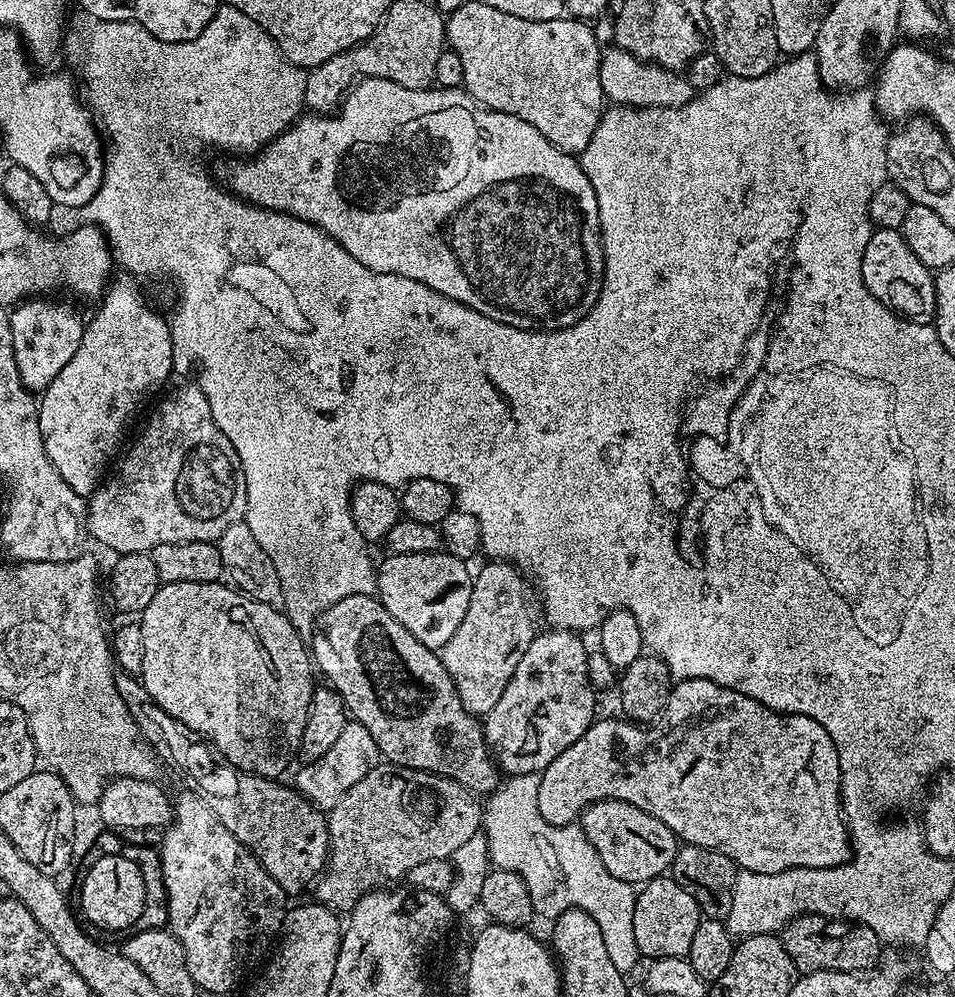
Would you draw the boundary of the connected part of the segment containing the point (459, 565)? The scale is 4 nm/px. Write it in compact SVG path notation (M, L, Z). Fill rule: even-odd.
M446 551L431 552L430 554L398 554L397 556L385 555L385 560L378 564L376 573L375 595L382 606L390 610L390 618L394 622L402 622L422 646L439 650L454 638L458 626L462 626L462 618L466 618L466 606L472 601L473 573L468 573L469 565L463 560L454 558Z

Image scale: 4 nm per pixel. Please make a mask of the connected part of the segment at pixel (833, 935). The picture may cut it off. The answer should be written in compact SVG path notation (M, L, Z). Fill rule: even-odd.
M796 916L780 929L778 935L786 954L790 954L790 962L794 962L796 971L800 974L809 972L855 972L864 974L877 967L876 959L879 958L880 947L882 947L880 936L874 934L874 930L870 930L870 926L859 922L833 920L827 916Z

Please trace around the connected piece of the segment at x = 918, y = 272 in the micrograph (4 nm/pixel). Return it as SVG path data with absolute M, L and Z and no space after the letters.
M876 228L870 242L866 242L866 254L862 254L862 282L866 282L866 290L878 298L887 308L918 324L932 324L936 319L936 277L933 269L927 268L906 246L903 232L895 228Z

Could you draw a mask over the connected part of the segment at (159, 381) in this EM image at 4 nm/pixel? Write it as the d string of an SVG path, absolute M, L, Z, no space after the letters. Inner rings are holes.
M124 278L128 280L113 279L108 287L104 289L99 297L100 305L96 308L96 313L91 317L87 317L84 325L84 333L82 334L82 342L78 342L78 350L74 350L74 358L70 358L70 362L66 362L66 366L62 366L62 370L58 373L58 378L54 378L54 382L50 382L50 386L39 397L38 407L40 410L40 429L42 430L42 442L46 454L50 458L50 462L54 466L54 470L58 470L58 474L62 474L62 478L66 482L66 486L70 486L70 490L74 490L80 496L88 498L92 493L100 487L102 477L105 475L104 467L108 463L113 463L114 457L117 455L116 447L120 444L120 439L124 436L124 427L128 424L128 419L136 412L136 407L151 394L155 388L160 388L168 380L168 375L173 375L174 365L172 362L172 330L167 319L164 320L148 305L148 300L144 297L144 292L140 289L141 281L136 278Z

